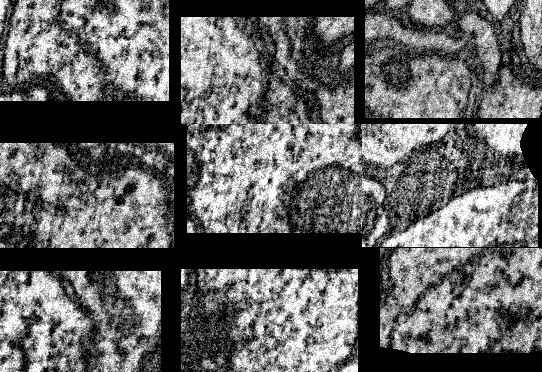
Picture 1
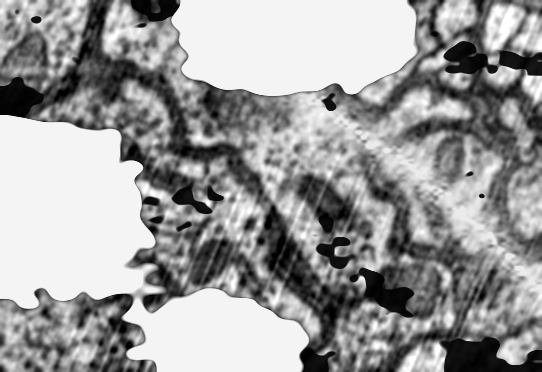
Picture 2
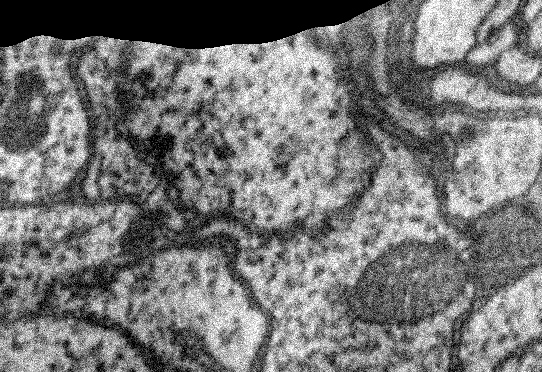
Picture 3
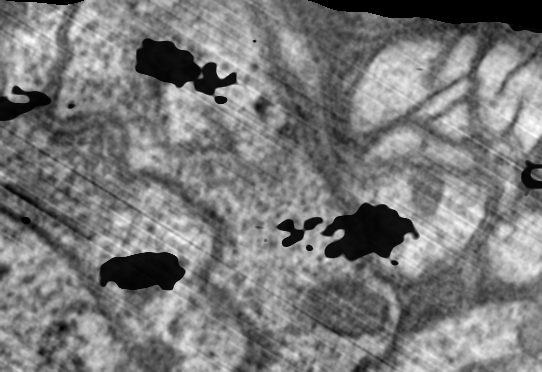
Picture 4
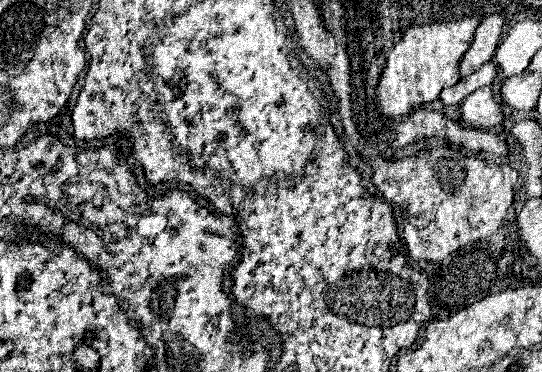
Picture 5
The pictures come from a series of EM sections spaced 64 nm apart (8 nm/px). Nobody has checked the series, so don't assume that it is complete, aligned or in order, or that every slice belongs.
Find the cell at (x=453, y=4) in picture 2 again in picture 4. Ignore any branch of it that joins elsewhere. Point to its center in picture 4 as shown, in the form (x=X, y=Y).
(x=459, y=63)

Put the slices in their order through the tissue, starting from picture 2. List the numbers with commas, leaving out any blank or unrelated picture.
2, 4, 5, 1, 3

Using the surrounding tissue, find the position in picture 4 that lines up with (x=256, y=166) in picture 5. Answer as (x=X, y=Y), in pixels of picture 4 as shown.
(x=232, y=166)

